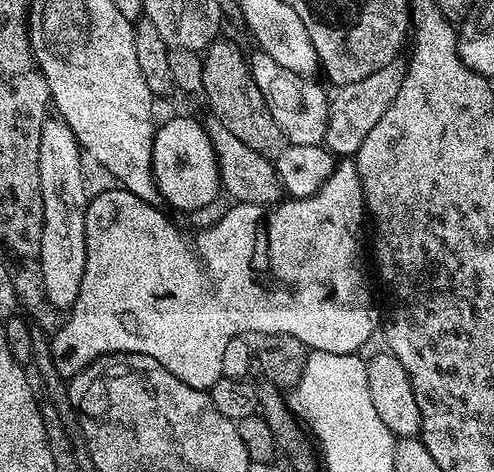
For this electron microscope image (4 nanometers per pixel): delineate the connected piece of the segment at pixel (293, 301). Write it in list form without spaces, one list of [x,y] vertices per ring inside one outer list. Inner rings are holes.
[[[350,158],[335,163],[334,172],[310,197],[286,198],[269,207],[240,203],[235,203],[233,207],[226,211],[207,232],[199,234],[197,252],[193,242],[161,212],[161,207],[136,198],[136,194],[132,194],[121,186],[107,187],[104,192],[95,195],[86,206],[86,261],[84,278],[80,282],[80,294],[76,294],[76,302],[74,307],[69,309],[67,316],[70,317],[63,322],[62,329],[55,336],[49,337],[52,366],[56,366],[56,374],[69,378],[102,356],[113,352],[131,352],[156,358],[156,362],[160,362],[160,366],[164,366],[168,374],[176,374],[176,378],[180,382],[188,382],[188,386],[209,390],[223,376],[220,361],[224,358],[224,346],[227,339],[239,334],[251,334],[250,332],[292,334],[292,338],[300,338],[300,342],[304,342],[308,350],[316,352],[361,353],[363,351],[361,348],[369,342],[370,335],[374,332],[374,296],[370,293],[369,282],[366,281],[366,268],[358,257],[358,235],[362,232],[364,201],[357,163]],[[226,268],[230,268],[230,280],[222,280],[226,276]]]

